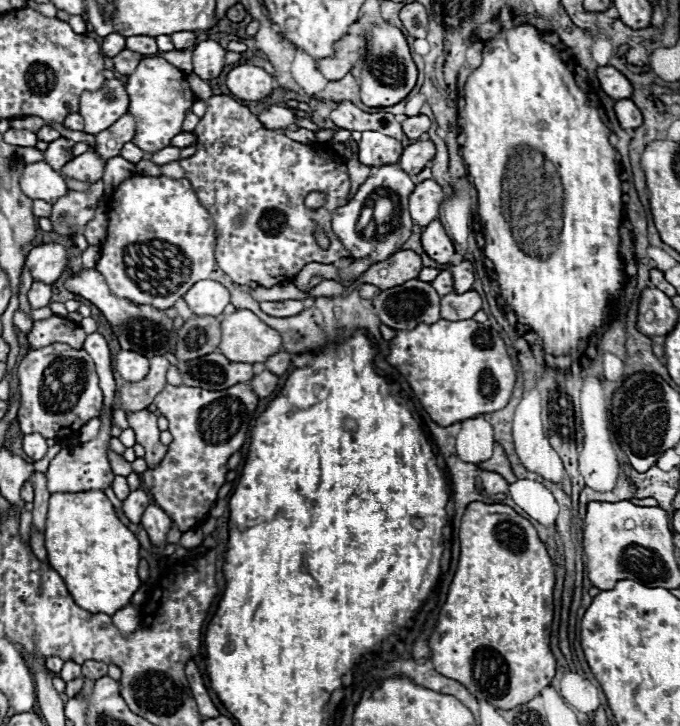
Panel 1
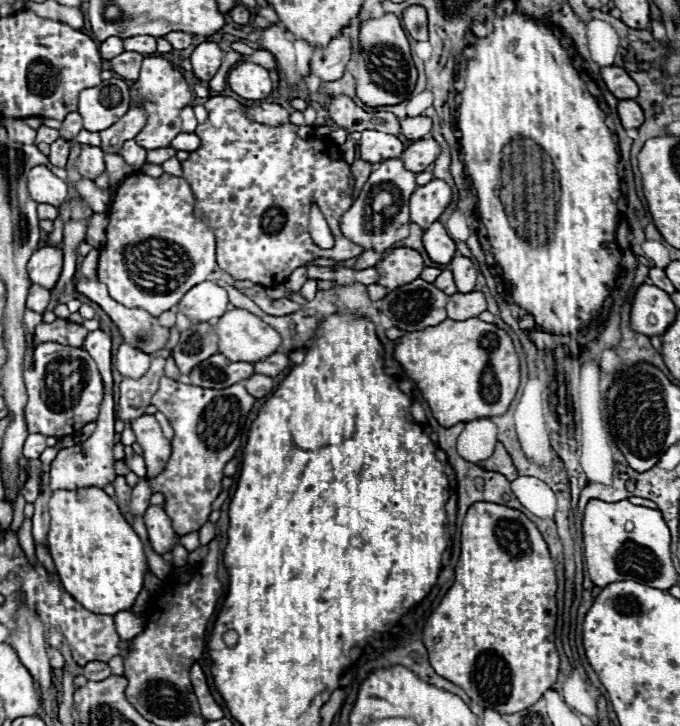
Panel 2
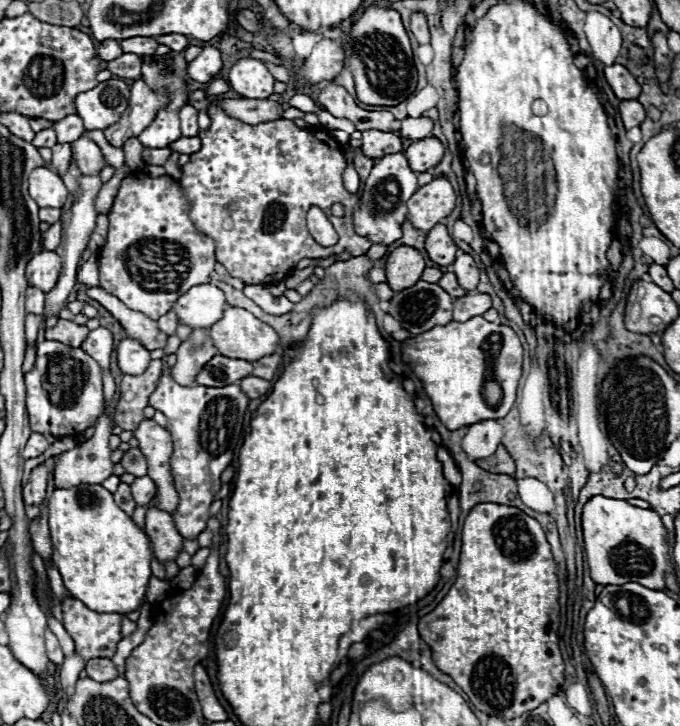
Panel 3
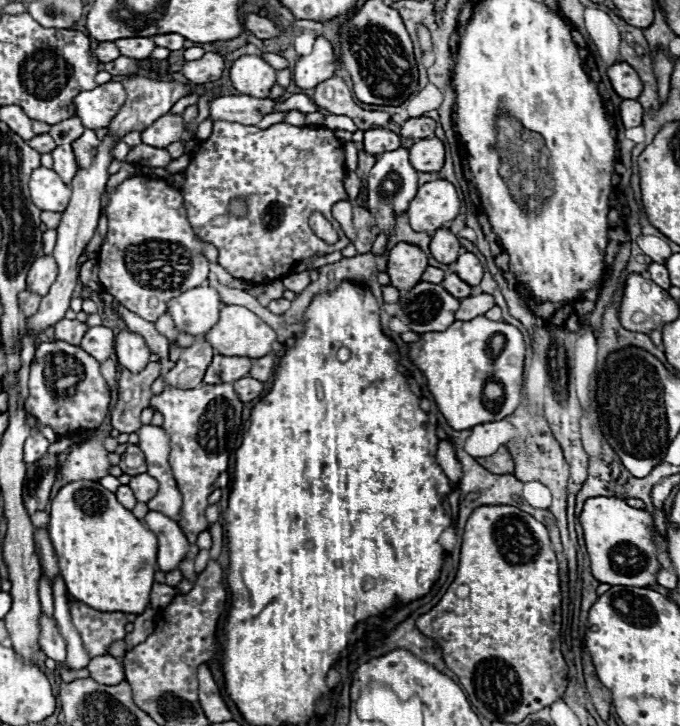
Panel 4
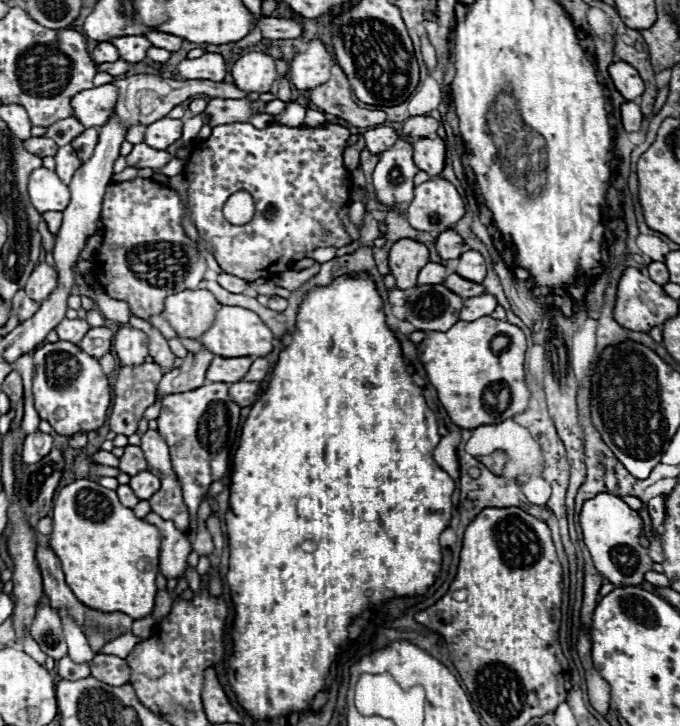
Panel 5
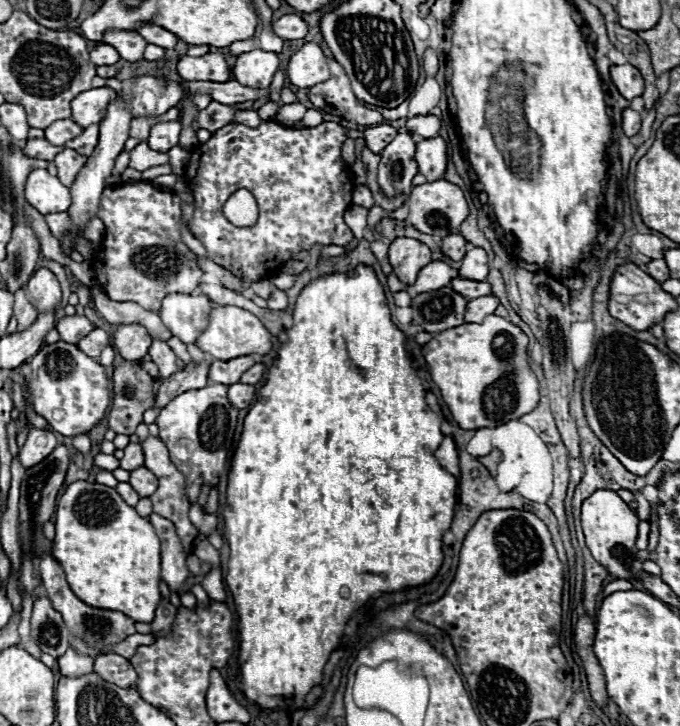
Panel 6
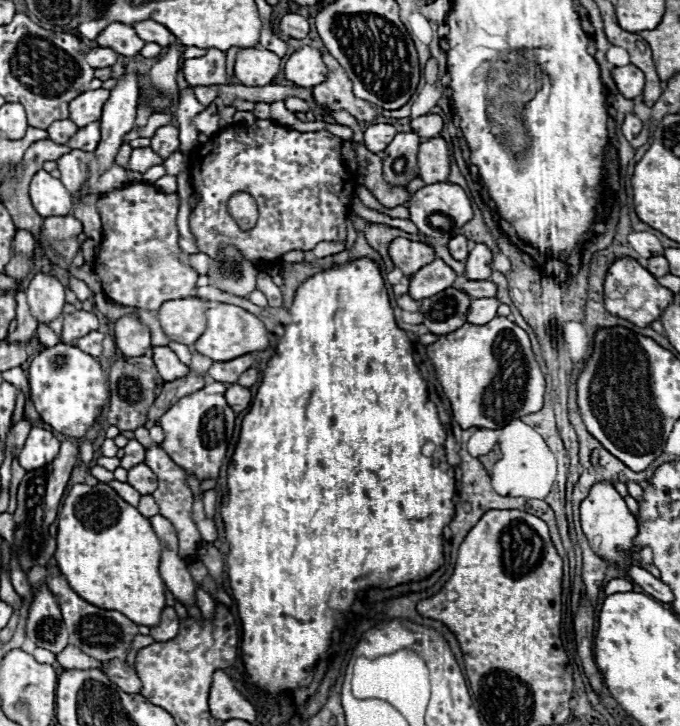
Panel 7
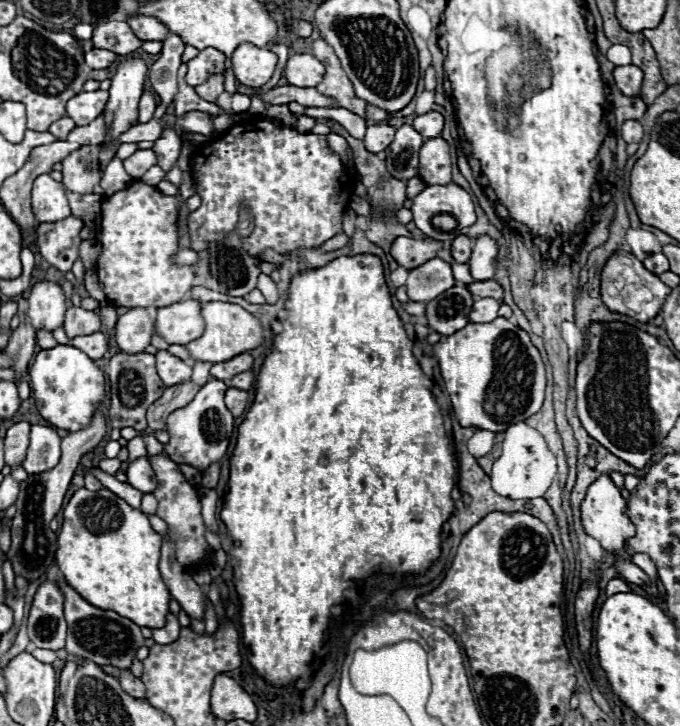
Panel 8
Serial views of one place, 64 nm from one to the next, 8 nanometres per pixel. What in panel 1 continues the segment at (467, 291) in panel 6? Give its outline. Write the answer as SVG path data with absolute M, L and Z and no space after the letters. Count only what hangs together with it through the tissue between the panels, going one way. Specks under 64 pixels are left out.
M442 270L434 280L432 280L432 286L436 288L436 292L440 294L440 296L446 296L446 294L450 294L454 288L452 288L452 274L450 274L450 270Z

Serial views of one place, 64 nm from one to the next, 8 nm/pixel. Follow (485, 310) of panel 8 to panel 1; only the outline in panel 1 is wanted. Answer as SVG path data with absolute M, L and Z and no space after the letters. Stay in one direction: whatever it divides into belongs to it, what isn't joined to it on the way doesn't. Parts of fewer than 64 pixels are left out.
M474 290L464 294L446 294L440 304L440 316L444 320L470 320L480 308L482 298Z

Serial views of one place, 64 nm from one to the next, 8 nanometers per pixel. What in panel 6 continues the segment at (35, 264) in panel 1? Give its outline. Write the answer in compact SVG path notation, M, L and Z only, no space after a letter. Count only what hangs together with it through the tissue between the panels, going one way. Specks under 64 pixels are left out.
M38 268L32 274L30 282L24 286L24 292L38 312L46 312L46 310L56 308L62 298L60 282L48 268Z

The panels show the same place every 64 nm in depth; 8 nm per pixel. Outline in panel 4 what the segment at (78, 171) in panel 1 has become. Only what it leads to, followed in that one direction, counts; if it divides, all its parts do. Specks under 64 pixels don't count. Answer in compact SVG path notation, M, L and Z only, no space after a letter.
M84 130L84 134L72 142L72 150L74 150L74 156L76 156L76 162L80 168L90 168L96 152L98 152L98 144L100 140L96 138L94 130Z

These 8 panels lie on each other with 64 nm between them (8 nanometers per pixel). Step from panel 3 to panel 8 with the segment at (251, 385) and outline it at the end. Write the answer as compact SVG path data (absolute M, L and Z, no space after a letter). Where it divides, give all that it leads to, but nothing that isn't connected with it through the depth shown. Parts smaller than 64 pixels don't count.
M228 388L226 390L226 406L238 418L244 412L244 408L248 406L248 392L244 392L240 388Z

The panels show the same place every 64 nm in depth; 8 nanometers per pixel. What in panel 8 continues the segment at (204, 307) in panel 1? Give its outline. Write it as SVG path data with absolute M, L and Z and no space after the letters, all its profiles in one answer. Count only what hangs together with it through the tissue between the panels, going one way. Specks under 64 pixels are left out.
M198 300L174 302L158 308L156 316L156 332L168 344L190 344L204 332L202 324L202 304Z

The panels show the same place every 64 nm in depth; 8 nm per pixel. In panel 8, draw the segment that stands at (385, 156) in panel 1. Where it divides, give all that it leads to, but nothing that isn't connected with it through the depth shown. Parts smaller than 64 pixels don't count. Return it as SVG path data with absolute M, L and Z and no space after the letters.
M374 124L374 126L368 126L366 130L366 136L364 136L364 146L368 152L382 152L390 146L390 142L394 140L394 132L396 128L388 126L388 124Z

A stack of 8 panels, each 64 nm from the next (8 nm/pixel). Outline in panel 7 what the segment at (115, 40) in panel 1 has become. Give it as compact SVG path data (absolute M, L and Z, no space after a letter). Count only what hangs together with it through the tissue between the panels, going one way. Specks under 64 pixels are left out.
M98 46L98 48L94 48L94 50L90 50L88 52L88 56L86 56L86 60L88 60L88 64L92 66L92 68L108 68L108 66L114 66L116 62L118 62L118 52L114 52L112 48L102 48L102 46Z

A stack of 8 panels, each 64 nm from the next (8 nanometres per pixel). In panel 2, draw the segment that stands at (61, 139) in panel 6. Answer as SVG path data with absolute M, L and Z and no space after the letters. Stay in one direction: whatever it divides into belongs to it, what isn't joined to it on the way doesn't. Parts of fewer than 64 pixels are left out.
M70 112L70 114L62 120L60 138L72 140L80 130L82 130L82 118L80 118L80 114L78 114L78 112Z

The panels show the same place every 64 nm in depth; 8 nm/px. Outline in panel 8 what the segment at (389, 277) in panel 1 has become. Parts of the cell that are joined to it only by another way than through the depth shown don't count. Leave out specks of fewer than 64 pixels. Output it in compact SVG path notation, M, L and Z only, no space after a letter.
M396 238L392 248L390 248L390 254L394 256L394 260L410 270L410 268L418 268L418 264L424 264L426 260L432 260L438 250L440 250L440 242L426 242L426 240L412 240L412 238Z

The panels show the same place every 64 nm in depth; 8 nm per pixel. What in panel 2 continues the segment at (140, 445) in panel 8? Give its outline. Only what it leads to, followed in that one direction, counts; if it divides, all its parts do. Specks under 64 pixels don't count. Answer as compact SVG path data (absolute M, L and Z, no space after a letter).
M132 456L130 460L126 460L126 464L130 466L130 470L134 472L134 474L138 474L140 478L144 478L146 476L146 464L144 464L144 458L142 456Z

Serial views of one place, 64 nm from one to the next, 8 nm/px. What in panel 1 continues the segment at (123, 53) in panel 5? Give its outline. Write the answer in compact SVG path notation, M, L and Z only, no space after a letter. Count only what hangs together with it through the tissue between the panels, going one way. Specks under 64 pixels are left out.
M130 36L130 38L126 38L126 48L140 52L144 56L158 54L158 46L156 46L156 40L152 36Z

